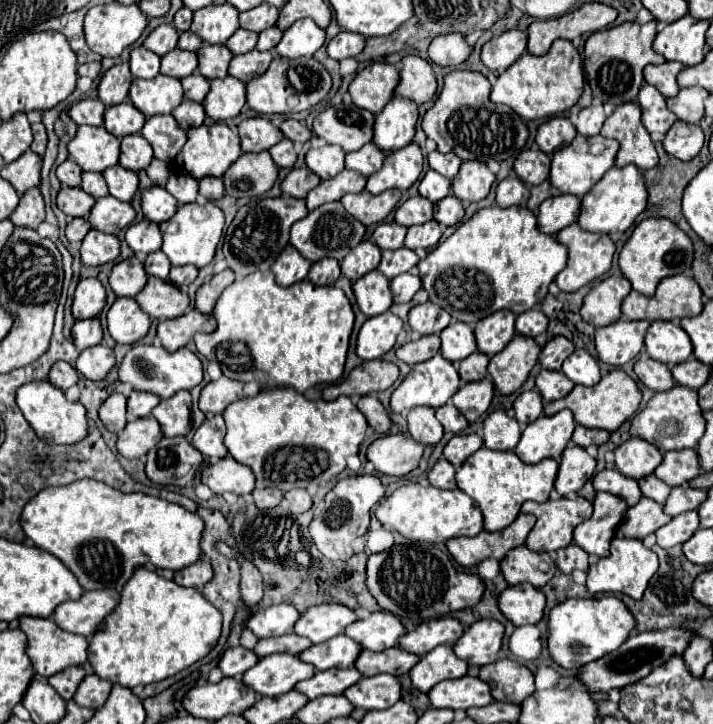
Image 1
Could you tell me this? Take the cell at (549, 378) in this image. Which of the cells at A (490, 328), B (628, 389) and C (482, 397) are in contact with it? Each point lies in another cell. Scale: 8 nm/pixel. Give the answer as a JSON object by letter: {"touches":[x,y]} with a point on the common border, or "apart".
{"A":"apart","B":{"touches":[561,398]},"C":"apart"}

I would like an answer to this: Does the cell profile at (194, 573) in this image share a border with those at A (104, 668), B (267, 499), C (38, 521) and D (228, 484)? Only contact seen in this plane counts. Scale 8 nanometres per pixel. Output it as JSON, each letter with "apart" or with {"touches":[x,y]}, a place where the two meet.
{"A":{"touches":[185,586]},"B":"apart","C":{"touches":[187,565]},"D":"apart"}

